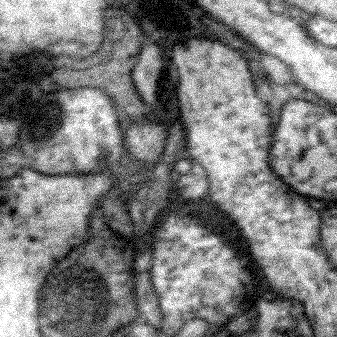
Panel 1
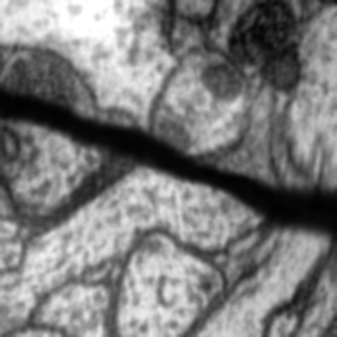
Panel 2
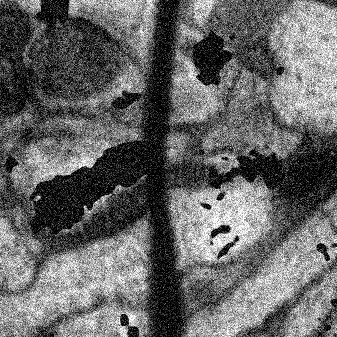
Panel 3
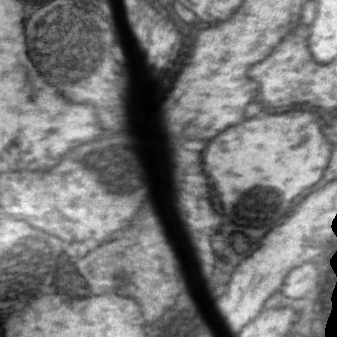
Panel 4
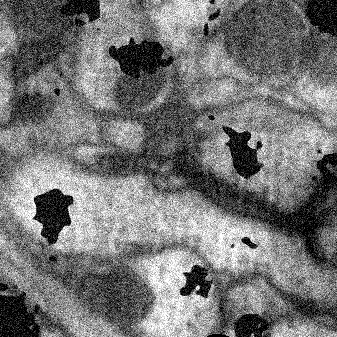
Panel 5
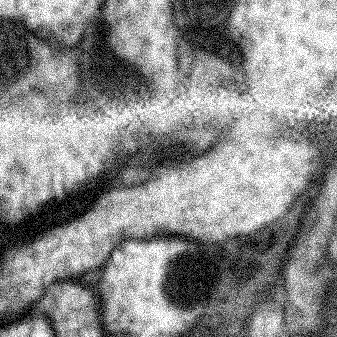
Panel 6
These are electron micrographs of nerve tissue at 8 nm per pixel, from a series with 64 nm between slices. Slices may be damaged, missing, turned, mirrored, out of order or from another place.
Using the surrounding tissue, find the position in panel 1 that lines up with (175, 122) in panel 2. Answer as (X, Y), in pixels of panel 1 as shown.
(86, 161)

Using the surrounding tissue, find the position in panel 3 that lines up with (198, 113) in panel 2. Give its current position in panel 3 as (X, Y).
(178, 82)

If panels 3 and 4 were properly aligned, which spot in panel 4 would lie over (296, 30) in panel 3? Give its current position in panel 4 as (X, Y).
(39, 324)

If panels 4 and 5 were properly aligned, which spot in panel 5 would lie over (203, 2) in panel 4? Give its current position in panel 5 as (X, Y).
(332, 233)

